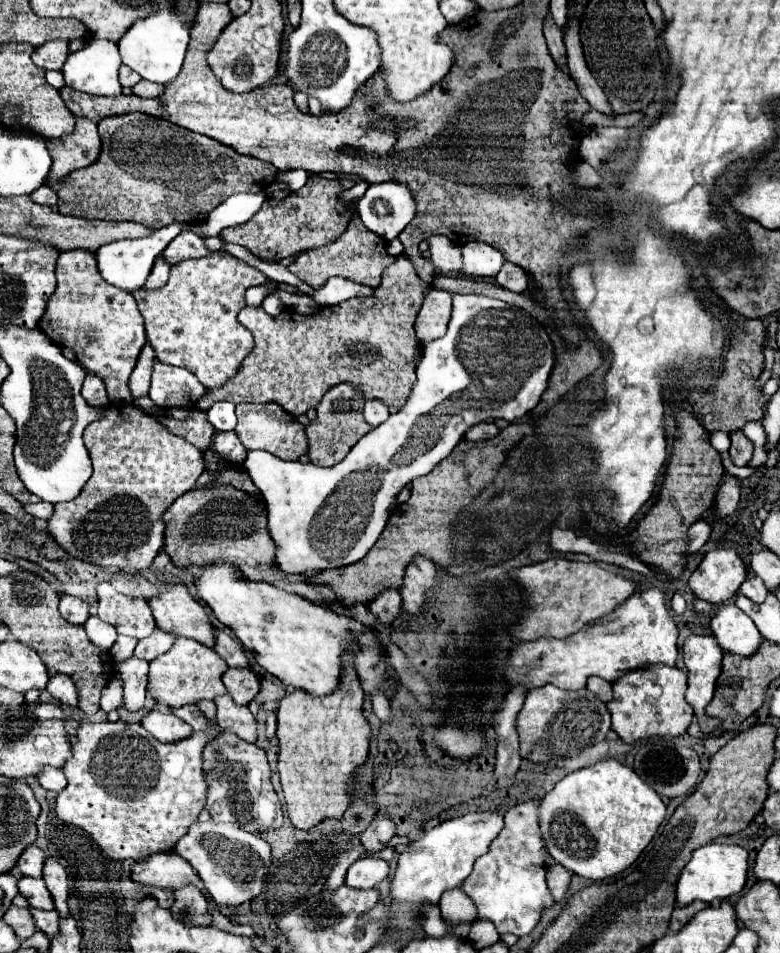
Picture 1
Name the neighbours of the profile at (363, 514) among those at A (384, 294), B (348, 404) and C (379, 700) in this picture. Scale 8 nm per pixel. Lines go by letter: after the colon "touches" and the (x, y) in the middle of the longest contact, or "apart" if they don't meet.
A: touches (409, 388)
B: touches (345, 454)
C: apart

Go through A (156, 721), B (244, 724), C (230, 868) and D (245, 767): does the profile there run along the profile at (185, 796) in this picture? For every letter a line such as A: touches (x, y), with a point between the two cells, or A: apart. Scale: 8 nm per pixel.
A: touches (159, 739)
B: touches (219, 725)
C: touches (183, 834)
D: touches (203, 778)

